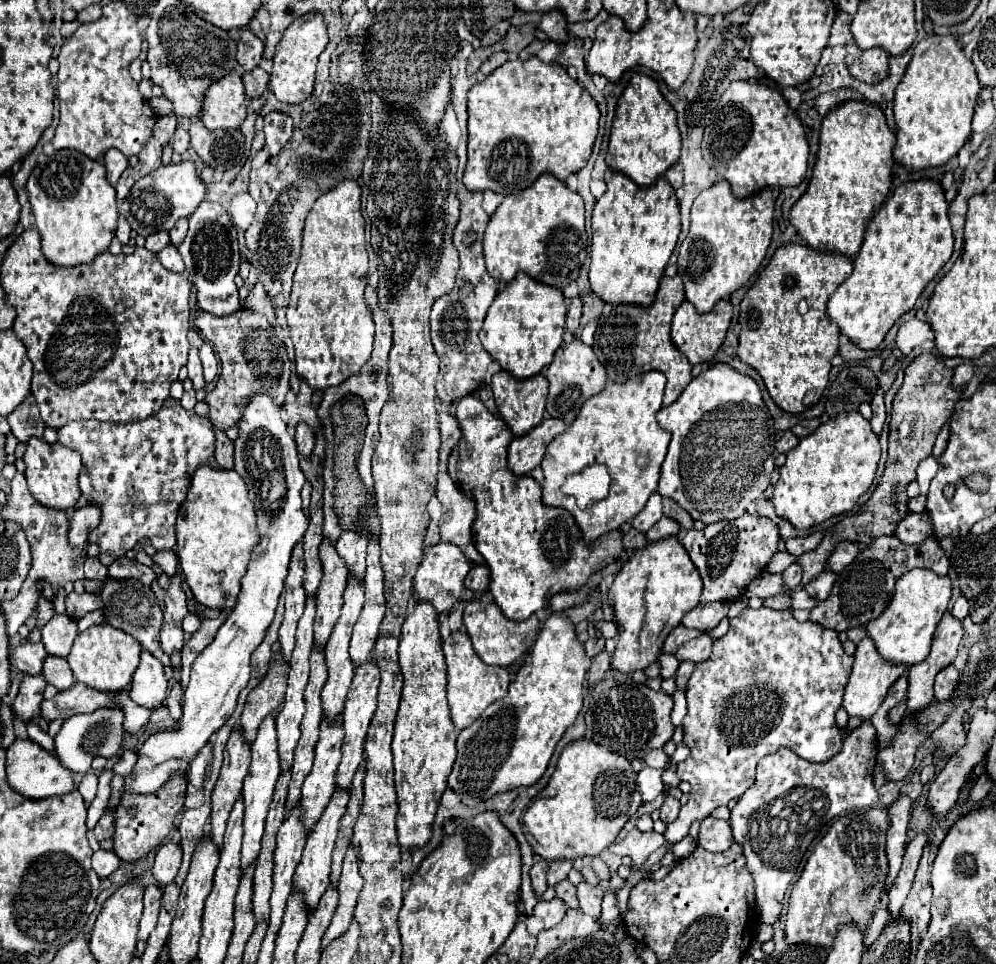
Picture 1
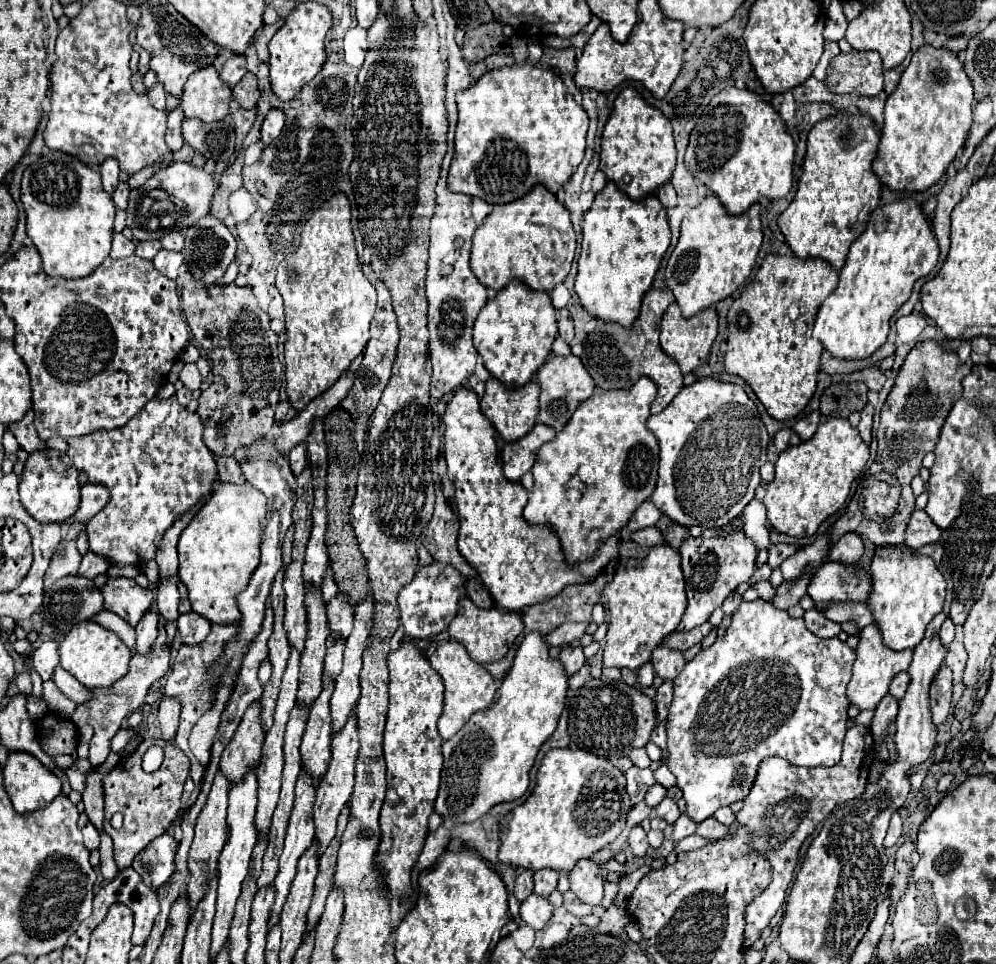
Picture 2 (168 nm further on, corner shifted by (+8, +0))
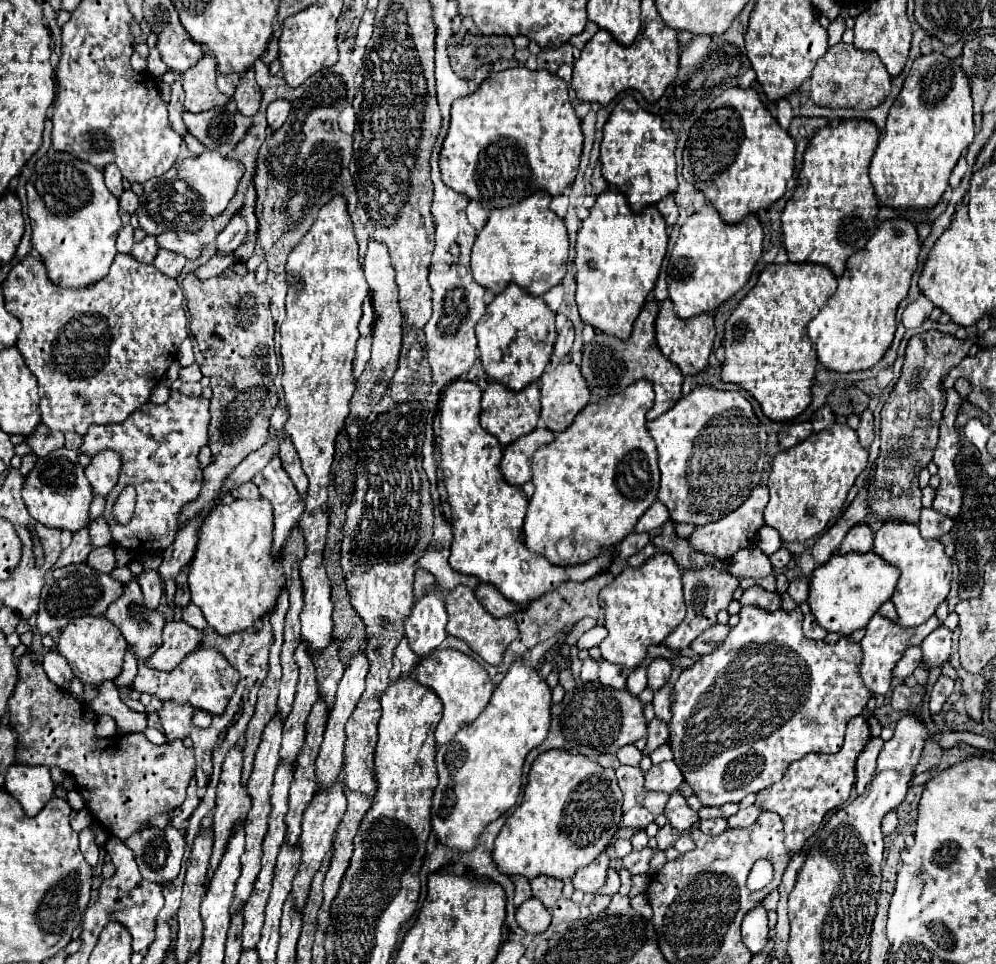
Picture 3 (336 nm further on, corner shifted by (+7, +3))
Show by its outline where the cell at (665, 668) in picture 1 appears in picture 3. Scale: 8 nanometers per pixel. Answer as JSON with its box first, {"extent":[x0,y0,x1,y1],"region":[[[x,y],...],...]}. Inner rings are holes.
{"extent":[625,667,647,697],"region":[[[643,667],[633,669],[633,671],[629,673],[629,677],[627,677],[625,689],[631,691],[631,695],[637,697],[645,687],[647,687],[647,675],[645,675],[645,669],[643,669]]]}

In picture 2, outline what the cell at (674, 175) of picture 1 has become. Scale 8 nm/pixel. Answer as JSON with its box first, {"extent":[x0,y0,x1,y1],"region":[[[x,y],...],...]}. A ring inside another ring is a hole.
{"extent":[656,182,676,208],"region":[[[666,182],[664,186],[660,186],[658,192],[656,192],[656,196],[658,196],[658,200],[660,200],[666,208],[670,208],[670,206],[676,204],[676,192],[674,192],[672,182]]]}

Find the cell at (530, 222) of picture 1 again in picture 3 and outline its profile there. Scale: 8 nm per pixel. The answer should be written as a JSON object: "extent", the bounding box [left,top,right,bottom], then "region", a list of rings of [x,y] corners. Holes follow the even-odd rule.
{"extent":[471,191,569,295],"region":[[[537,191],[513,207],[491,211],[487,225],[477,233],[471,253],[471,271],[481,287],[497,295],[507,285],[517,283],[531,295],[543,295],[561,283],[567,267],[569,241],[565,223],[549,209],[549,201],[551,197],[547,193]]]}

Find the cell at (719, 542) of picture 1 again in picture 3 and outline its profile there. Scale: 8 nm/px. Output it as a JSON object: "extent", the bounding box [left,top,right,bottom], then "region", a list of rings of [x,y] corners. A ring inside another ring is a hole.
{"extent":[665,567,737,651],"region":[[[705,567],[705,569],[687,569],[683,571],[683,595],[687,603],[687,617],[681,621],[681,625],[667,637],[665,645],[671,651],[681,651],[687,649],[707,627],[713,627],[717,623],[717,613],[721,609],[727,609],[731,603],[731,595],[737,589],[737,577],[733,577],[727,571],[717,571],[715,567]]]}

